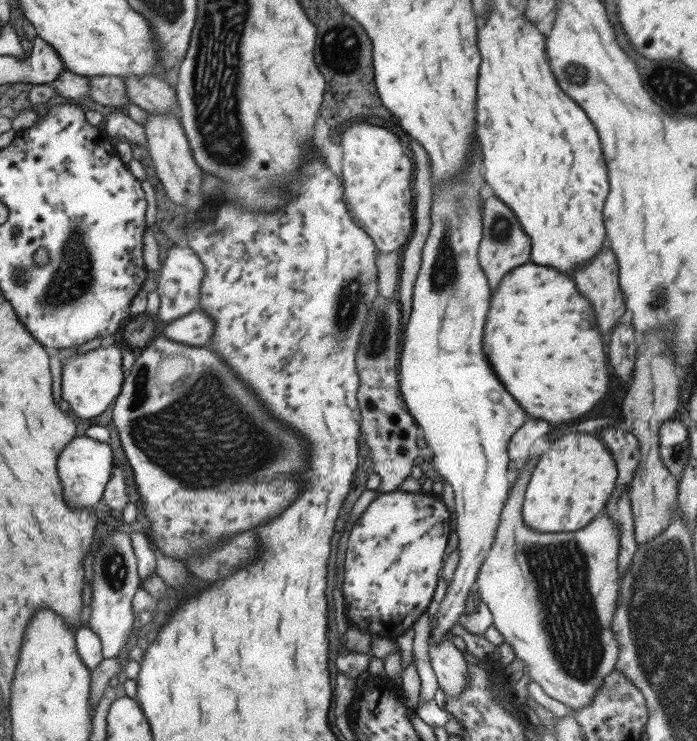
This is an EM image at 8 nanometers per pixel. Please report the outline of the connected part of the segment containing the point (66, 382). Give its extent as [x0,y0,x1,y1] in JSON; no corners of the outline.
[60,345,124,420]

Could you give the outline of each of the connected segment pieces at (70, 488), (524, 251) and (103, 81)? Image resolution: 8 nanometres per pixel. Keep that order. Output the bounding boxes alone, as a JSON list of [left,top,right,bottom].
[[57,435,115,510],[477,193,531,292],[87,76,130,110]]

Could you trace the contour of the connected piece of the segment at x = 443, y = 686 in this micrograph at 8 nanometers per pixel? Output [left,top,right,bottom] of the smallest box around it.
[427,637,467,696]

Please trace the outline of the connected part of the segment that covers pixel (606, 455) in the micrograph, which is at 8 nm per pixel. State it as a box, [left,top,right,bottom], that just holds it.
[521,432,616,532]

